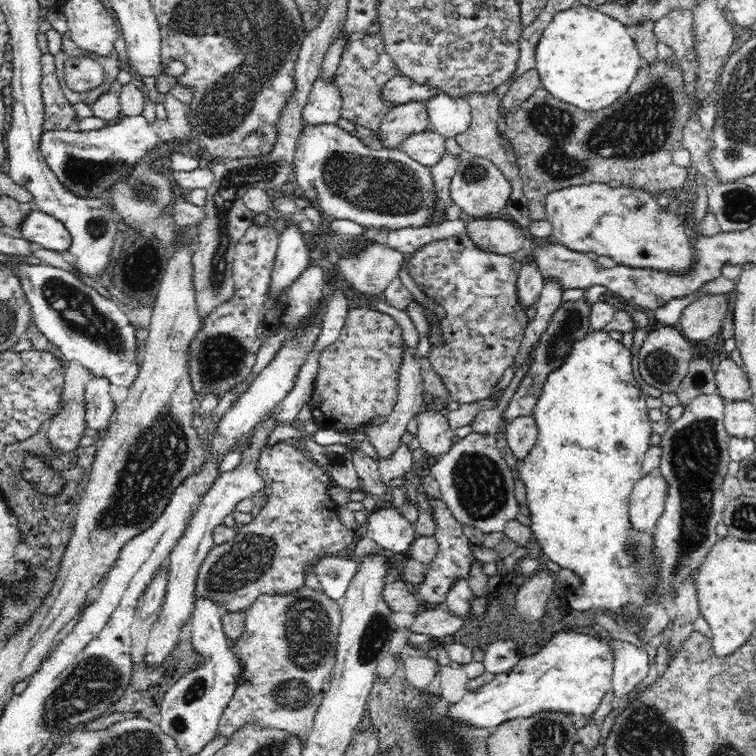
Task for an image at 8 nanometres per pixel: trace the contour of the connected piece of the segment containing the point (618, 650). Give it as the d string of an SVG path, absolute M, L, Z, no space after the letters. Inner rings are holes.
M614 639L612 690L616 698L632 692L648 674L648 654L631 642Z

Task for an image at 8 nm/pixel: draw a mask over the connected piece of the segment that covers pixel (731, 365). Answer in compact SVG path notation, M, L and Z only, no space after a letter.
M722 356L716 366L715 382L717 394L725 401L749 401L753 393L749 386L749 378L744 368L738 366L730 357Z

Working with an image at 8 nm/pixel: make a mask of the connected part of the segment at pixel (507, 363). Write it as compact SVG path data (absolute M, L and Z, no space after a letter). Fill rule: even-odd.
M467 233L424 245L408 260L407 272L414 282L418 280L423 286L420 290L444 310L444 316L437 318L443 343L432 346L427 356L442 376L451 401L464 404L486 399L506 368L514 365L529 323L520 304L515 267L514 256L482 250Z

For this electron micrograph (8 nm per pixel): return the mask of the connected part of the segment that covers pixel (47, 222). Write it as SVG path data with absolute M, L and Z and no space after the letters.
M33 209L20 224L22 238L37 242L46 250L62 252L72 247L72 235L62 221L47 212Z

